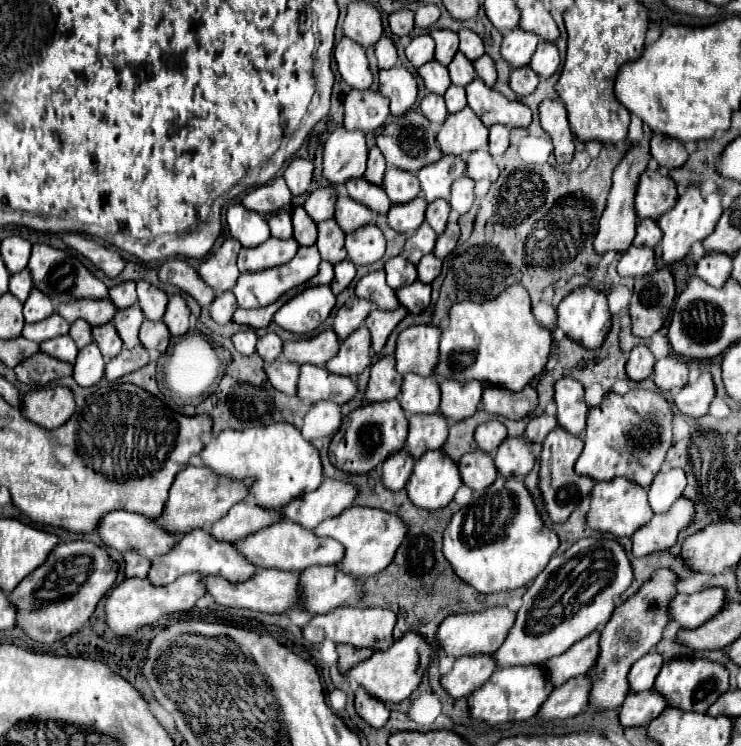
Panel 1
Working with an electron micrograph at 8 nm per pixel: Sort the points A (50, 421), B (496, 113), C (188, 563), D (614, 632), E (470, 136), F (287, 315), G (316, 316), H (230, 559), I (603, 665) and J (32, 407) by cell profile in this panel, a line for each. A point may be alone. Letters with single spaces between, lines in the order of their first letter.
A J
B
C H
D I
E
F G

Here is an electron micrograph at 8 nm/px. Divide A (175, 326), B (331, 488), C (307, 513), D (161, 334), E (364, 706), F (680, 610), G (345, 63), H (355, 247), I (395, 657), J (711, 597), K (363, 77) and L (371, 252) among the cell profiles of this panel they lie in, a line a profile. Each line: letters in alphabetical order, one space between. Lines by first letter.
A
B C
D
E
F J
G K
H L
I

